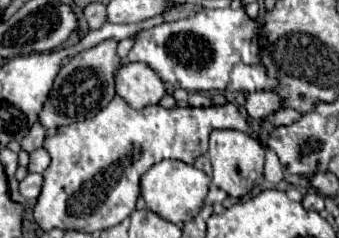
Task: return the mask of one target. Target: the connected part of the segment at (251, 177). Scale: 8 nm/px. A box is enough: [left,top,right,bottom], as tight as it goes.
[208,129,264,199]

